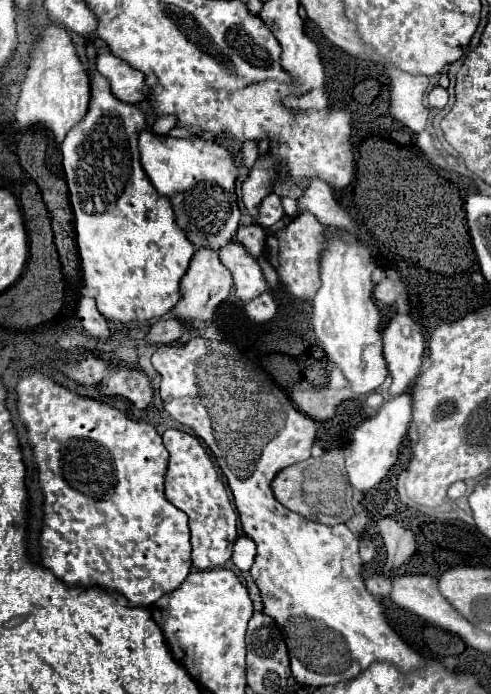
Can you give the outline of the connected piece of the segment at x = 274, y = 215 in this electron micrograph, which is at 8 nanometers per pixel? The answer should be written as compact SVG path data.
M268 194L268 198L264 198L264 202L260 202L258 224L268 228L268 226L276 224L282 216L284 216L284 210L280 206L280 198L276 194Z

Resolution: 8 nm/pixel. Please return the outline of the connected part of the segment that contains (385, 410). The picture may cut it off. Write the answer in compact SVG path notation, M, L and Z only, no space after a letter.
M402 394L396 398L390 398L380 410L378 414L374 414L372 418L364 420L352 434L352 442L346 448L346 470L348 470L348 478L350 484L362 492L372 490L392 468L392 464L398 458L398 446L402 442L402 438L408 432L412 420L412 396L410 394Z

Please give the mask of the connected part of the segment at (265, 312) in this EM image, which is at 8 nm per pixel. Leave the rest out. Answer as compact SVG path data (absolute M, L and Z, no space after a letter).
M270 292L260 294L258 298L244 304L244 314L254 324L264 324L276 314L276 302Z

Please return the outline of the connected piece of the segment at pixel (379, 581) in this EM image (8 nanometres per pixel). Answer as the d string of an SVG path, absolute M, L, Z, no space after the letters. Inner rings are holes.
M372 576L372 578L366 580L366 588L368 588L370 594L374 594L378 598L384 598L384 596L390 594L392 582L390 582L390 578L384 578L384 576Z

